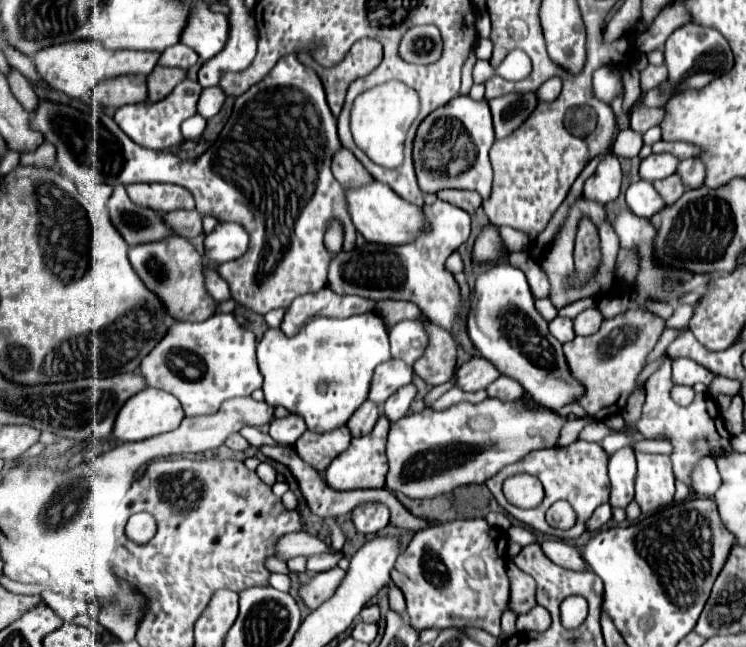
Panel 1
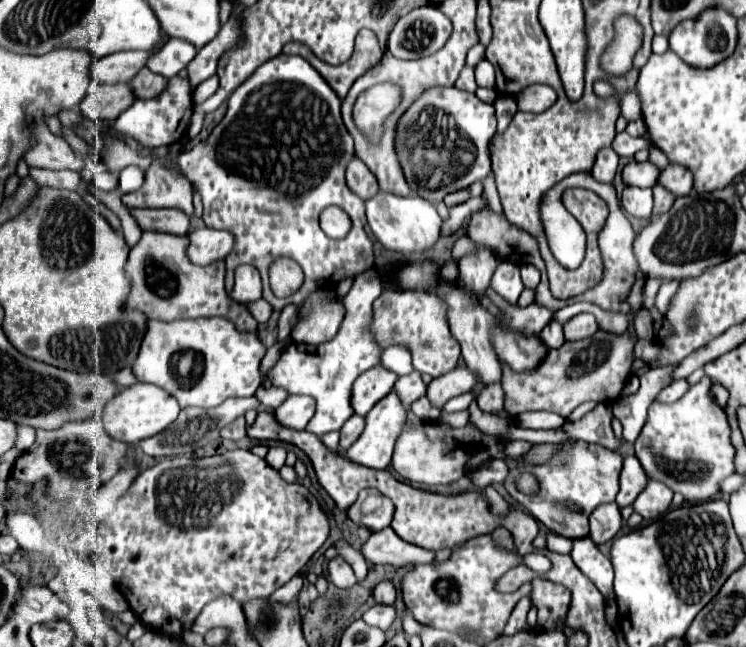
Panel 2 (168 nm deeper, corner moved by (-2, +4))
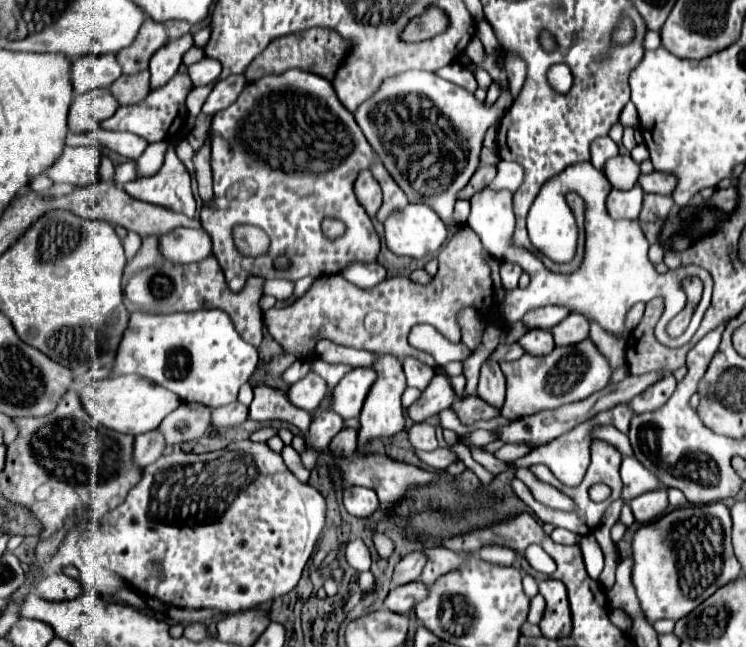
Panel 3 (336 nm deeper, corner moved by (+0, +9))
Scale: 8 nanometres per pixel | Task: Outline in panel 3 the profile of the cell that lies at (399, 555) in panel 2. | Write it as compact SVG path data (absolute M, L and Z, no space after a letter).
M425 547L423 553L427 555L427 563L423 569L423 583L433 583L439 575L465 563L465 555L459 555L445 547Z

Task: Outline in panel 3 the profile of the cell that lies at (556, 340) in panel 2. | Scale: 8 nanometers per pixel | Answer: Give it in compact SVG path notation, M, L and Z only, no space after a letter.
M529 329L519 339L519 343L523 343L523 349L527 353L535 353L535 355L545 355L547 351L553 351L553 347L555 347L553 335L547 329Z

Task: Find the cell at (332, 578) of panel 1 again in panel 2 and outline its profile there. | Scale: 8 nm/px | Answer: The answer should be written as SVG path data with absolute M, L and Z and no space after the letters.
M339 554L329 562L329 576L337 588L351 588L353 584L357 584L353 568Z

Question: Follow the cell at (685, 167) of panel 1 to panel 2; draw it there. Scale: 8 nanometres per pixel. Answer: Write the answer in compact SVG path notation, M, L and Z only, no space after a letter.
M669 164L661 174L659 174L659 180L663 188L667 188L671 194L675 194L677 198L679 196L687 196L693 188L693 174L683 168L683 166L677 166L677 164Z

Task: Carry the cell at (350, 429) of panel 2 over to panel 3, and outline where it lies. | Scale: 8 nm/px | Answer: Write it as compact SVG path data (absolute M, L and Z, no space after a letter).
M345 427L343 431L339 431L331 443L329 443L329 453L331 455L353 455L357 451L357 429Z

